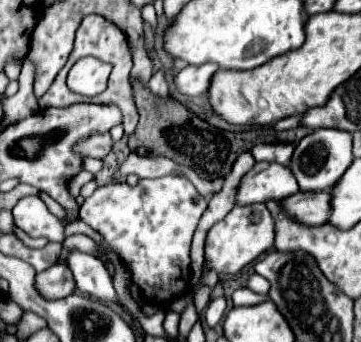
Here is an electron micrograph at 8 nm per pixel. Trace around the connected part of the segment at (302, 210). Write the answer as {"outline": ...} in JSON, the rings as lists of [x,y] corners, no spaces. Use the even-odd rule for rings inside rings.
{"outline":[[[296,192],[282,200],[282,206],[298,220],[308,226],[318,226],[328,222],[332,206],[330,192]]]}

